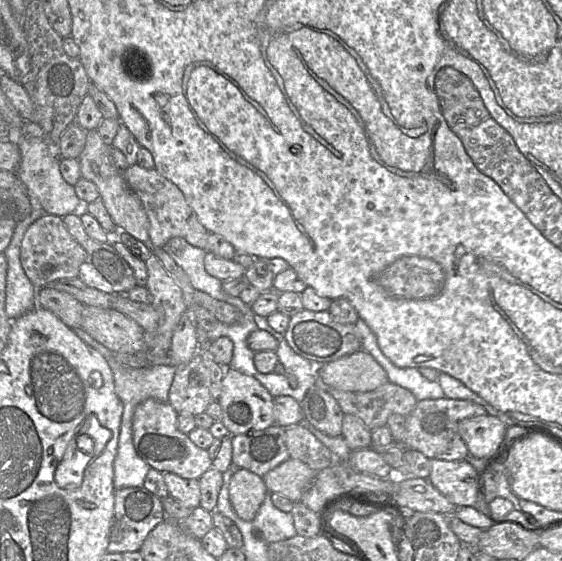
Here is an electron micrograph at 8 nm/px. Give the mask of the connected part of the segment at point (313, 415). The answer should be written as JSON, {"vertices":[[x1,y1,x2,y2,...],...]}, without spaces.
{"vertices":[[314,385,307,391,301,406,304,419,313,427,333,437,342,434,344,413,329,393]]}

